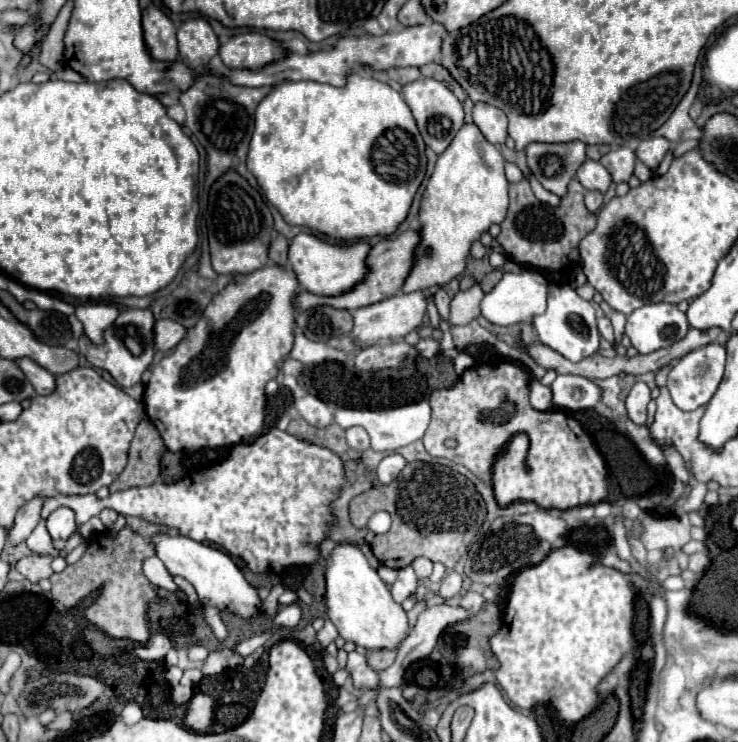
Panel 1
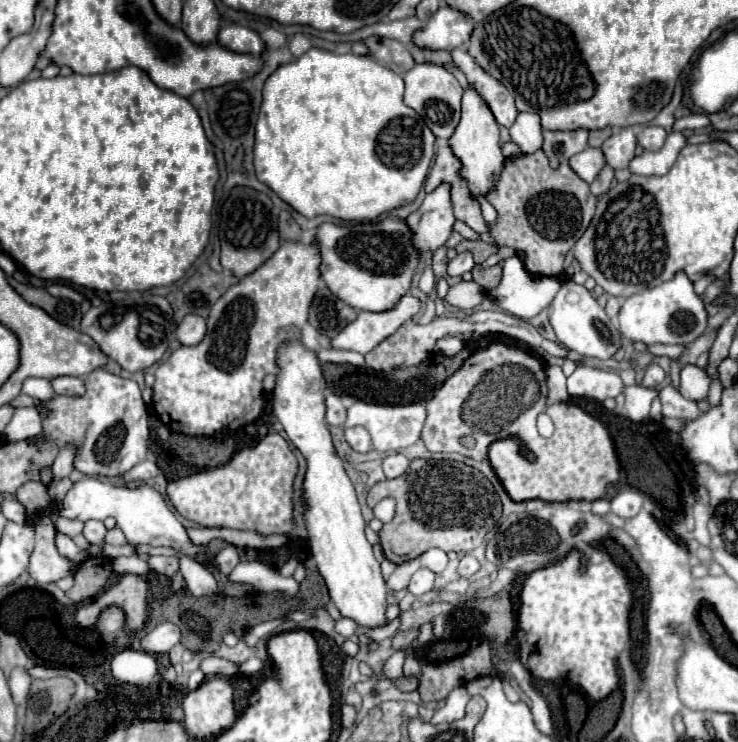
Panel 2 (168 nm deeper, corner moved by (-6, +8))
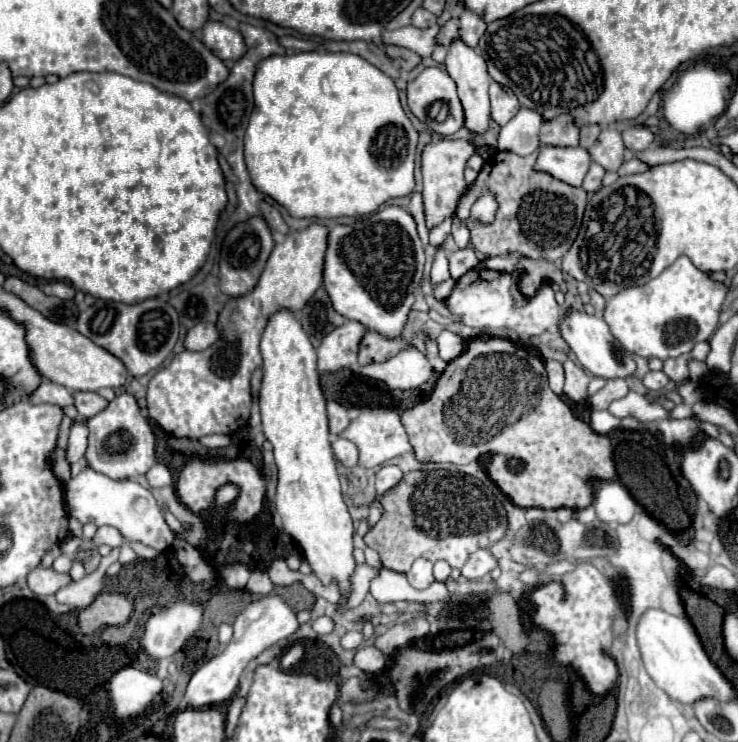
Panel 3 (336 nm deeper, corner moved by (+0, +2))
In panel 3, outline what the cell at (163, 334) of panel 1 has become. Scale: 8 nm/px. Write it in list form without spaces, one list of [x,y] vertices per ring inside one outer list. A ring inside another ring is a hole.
[[[195,324],[193,328],[187,330],[183,346],[187,350],[205,350],[217,340],[217,328],[215,324]]]

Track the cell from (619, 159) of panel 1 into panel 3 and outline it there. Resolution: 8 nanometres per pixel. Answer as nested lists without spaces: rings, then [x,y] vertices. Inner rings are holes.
[[[605,128],[599,140],[589,148],[591,160],[601,164],[609,172],[617,172],[617,168],[623,164],[623,152],[625,152],[625,144],[621,132],[615,128]]]

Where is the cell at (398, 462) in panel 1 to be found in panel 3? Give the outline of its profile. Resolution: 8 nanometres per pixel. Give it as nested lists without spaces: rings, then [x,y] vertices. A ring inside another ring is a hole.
[[[385,464],[377,470],[377,482],[375,482],[375,488],[377,488],[377,494],[381,496],[385,490],[393,488],[401,478],[403,478],[403,472],[399,470],[399,466],[393,466],[393,464]]]

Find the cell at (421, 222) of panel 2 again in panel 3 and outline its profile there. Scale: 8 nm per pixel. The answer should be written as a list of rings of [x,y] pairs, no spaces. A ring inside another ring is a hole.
[[[435,140],[431,142],[421,156],[421,172],[423,172],[423,210],[427,230],[437,228],[447,216],[451,216],[467,190],[463,180],[465,162],[473,156],[475,148],[467,140]]]

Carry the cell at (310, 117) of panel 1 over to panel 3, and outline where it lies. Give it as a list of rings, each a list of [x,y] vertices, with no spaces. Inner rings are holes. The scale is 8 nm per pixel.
[[[301,52],[293,56],[269,56],[257,66],[257,74],[253,80],[255,92],[255,108],[249,120],[249,128],[245,134],[245,162],[251,176],[253,186],[279,202],[293,218],[341,218],[341,216],[367,216],[373,214],[381,204],[391,198],[409,196],[415,188],[415,152],[419,132],[413,126],[411,118],[405,114],[399,90],[395,82],[385,76],[379,68],[369,64],[365,58],[347,54],[347,52]]]

